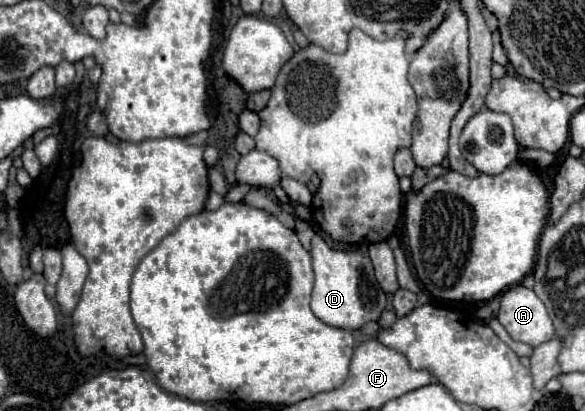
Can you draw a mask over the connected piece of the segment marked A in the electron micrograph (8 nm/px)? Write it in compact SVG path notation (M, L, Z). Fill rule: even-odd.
M522 284L506 290L498 320L508 330L512 340L524 342L532 348L554 338L554 326L542 300Z

